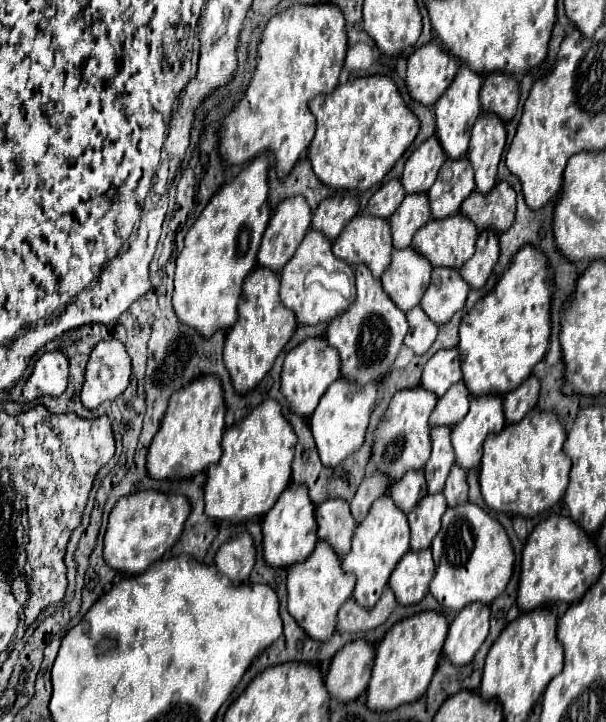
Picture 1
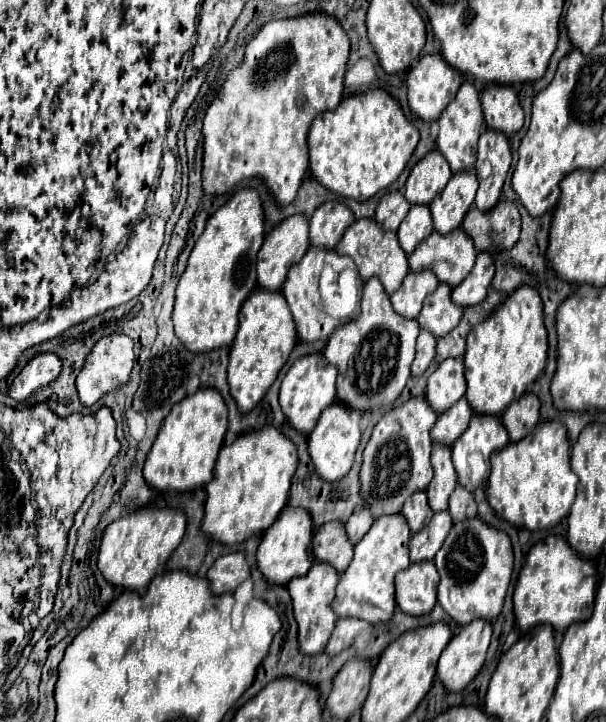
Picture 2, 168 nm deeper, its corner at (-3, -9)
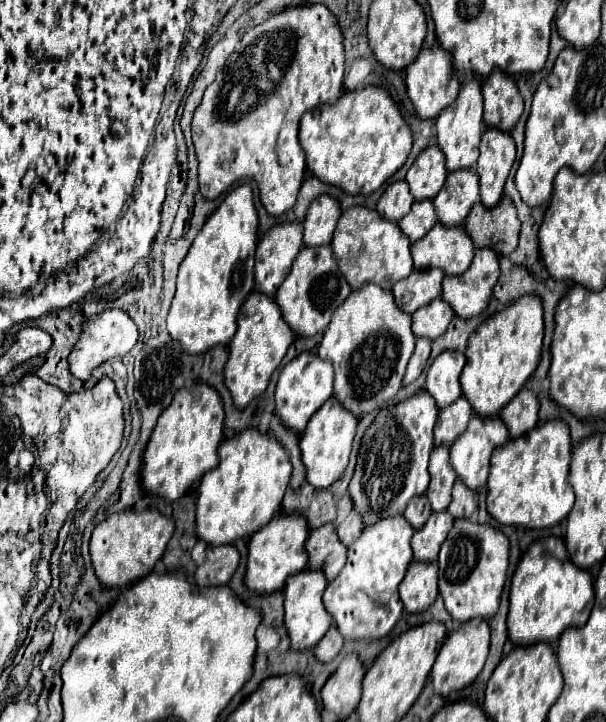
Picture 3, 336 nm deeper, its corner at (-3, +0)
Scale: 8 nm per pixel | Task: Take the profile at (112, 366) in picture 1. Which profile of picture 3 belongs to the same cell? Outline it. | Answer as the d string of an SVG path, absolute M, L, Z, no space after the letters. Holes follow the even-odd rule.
M109 308L109 310L103 310L95 316L91 316L85 324L83 324L83 330L81 330L81 336L77 340L77 344L73 346L71 350L71 356L69 356L69 370L75 378L79 380L87 380L91 376L91 372L107 362L109 358L115 358L115 356L123 356L125 352L129 352L137 342L137 326L135 322L129 318L129 314L125 310L119 310L119 308Z

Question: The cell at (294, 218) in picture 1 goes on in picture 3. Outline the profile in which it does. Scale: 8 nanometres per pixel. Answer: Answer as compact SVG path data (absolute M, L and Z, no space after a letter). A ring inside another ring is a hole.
M279 224L271 228L255 252L255 290L275 296L279 284L291 272L297 252L303 248L301 224Z

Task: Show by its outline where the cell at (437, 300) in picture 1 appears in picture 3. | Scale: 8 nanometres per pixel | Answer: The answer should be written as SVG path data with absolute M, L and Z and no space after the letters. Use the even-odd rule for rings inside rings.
M435 298L431 304L419 308L413 314L413 334L419 338L429 338L435 340L441 334L445 334L451 318L455 312L451 312L451 306L447 306L441 298Z

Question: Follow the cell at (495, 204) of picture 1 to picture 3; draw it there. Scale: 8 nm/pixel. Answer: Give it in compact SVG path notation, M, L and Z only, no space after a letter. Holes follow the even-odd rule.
M503 196L495 208L485 208L481 202L475 204L475 208L471 208L471 216L465 220L465 232L471 236L475 248L491 248L501 256L507 256L517 248L519 228L521 222L517 218L517 210L507 196Z

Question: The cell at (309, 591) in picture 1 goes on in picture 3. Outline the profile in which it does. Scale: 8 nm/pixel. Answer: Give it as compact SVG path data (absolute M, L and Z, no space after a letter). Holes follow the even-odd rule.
M309 568L287 578L287 584L283 590L283 594L285 594L285 628L287 628L293 650L313 648L313 644L317 644L325 636L325 632L331 628L333 618L321 602L325 586L327 586L327 578L323 576L323 572L311 572Z

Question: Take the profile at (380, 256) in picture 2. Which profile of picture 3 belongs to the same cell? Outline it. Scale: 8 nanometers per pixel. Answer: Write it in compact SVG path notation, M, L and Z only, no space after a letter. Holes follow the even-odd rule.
M353 206L341 214L331 248L351 290L359 290L367 282L391 290L395 282L407 278L413 272L411 242L401 232L399 224L383 220L383 216L379 216L377 210L371 210L367 206Z

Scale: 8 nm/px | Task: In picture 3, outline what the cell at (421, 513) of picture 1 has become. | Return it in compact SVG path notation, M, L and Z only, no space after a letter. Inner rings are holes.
M433 512L423 528L413 534L413 558L417 562L435 562L439 548L453 528L453 516L449 512Z

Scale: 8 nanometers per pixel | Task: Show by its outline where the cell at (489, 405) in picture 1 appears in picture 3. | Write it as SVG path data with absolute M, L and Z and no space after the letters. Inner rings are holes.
M473 416L471 424L467 426L467 432L463 432L463 436L459 436L459 440L455 440L455 444L449 448L451 450L451 468L455 470L455 474L467 488L475 490L487 482L489 458L491 458L493 450L497 446L503 446L507 440L509 440L509 432L507 432L507 426L503 424L503 420L499 420L499 416L493 416L491 420Z

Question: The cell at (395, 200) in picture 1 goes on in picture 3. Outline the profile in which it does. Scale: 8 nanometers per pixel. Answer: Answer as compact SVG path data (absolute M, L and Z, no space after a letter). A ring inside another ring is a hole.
M401 180L387 186L387 190L377 202L377 212L391 222L399 222L411 210L411 204L413 196L409 192L409 186L405 180Z

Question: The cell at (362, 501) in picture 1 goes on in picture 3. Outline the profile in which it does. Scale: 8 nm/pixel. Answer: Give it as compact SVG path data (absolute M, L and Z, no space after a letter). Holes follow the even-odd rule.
M351 512L339 526L337 526L337 536L345 546L351 546L359 534L363 532L363 522L359 520L357 512Z

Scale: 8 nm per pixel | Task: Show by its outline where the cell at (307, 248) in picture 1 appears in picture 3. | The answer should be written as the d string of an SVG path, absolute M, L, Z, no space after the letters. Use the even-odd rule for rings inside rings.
M303 246L299 256L295 258L295 264L287 276L287 280L279 286L275 294L275 302L283 314L283 320L291 326L291 330L299 336L315 336L317 332L323 332L327 324L331 322L331 316L339 304L351 294L351 288L347 280L343 278L331 246Z

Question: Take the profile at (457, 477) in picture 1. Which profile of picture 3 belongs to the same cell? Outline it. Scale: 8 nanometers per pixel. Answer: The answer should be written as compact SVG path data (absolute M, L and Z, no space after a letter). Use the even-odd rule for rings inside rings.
M455 482L455 486L453 486L453 500L451 500L447 512L453 518L471 518L475 510L477 510L477 502L475 502L473 492L465 484Z

